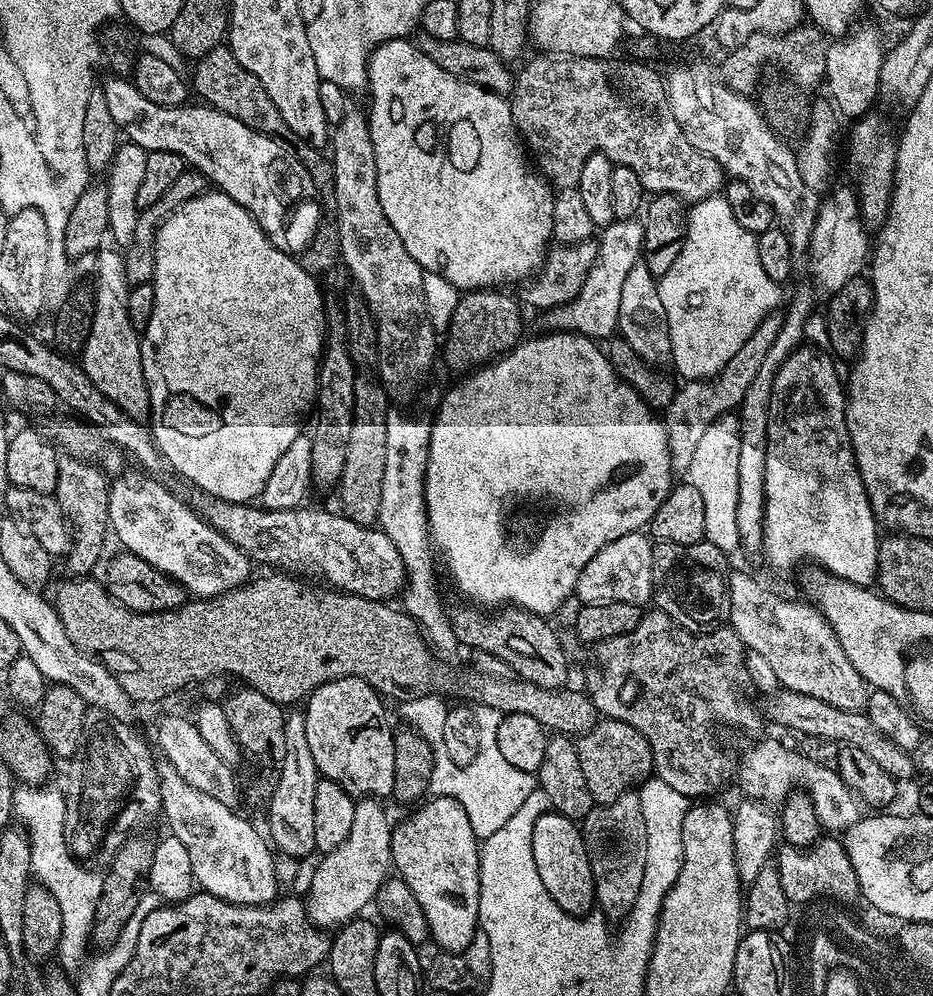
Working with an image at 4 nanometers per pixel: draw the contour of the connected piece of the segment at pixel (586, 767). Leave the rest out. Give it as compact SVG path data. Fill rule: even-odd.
M604 718L588 732L575 737L578 763L590 789L593 805L609 804L624 792L635 789L653 775L652 751L646 738L624 718Z

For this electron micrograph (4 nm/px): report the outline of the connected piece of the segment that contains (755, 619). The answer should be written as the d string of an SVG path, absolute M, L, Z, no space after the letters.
M733 571L728 578L728 589L730 610L727 623L748 652L757 652L766 658L767 664L777 674L781 689L806 694L818 702L826 702L846 712L859 712L867 705L869 685L865 684L858 670L854 670L850 658L846 658L846 650L842 650L834 630L817 608L806 602L795 604L792 600L783 600L778 593L763 588L748 572Z

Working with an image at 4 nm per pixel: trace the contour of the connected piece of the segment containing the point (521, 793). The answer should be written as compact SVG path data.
M494 742L481 743L477 757L468 765L468 772L456 772L456 780L448 784L448 792L452 792L450 798L456 799L465 808L466 814L469 815L470 826L473 828L484 828L484 820L492 824L492 816L496 816L496 812L500 812L500 825L506 826L506 822L514 818L518 806L522 806L522 802L526 802L526 798L530 798L530 794L537 791L537 788L537 777L533 773L523 772L510 766L510 762L506 762L506 758L498 754L498 746Z

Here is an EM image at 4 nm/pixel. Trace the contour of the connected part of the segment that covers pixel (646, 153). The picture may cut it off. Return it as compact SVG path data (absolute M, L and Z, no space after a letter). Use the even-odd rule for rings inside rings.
M548 54L539 58L541 60L532 60L521 72L515 73L510 103L516 131L520 133L535 167L553 189L576 190L582 168L595 152L601 152L615 165L634 170L648 194L665 192L674 194L685 202L695 202L715 196L725 187L724 167L709 156L702 155L688 141L672 113L662 107L666 100L666 80L663 75L660 77L654 69L647 68L644 64L622 65L616 72L620 79L620 92L624 95L622 97L612 92L608 85L608 68L603 59L553 58ZM632 108L640 108L640 113L636 116Z

